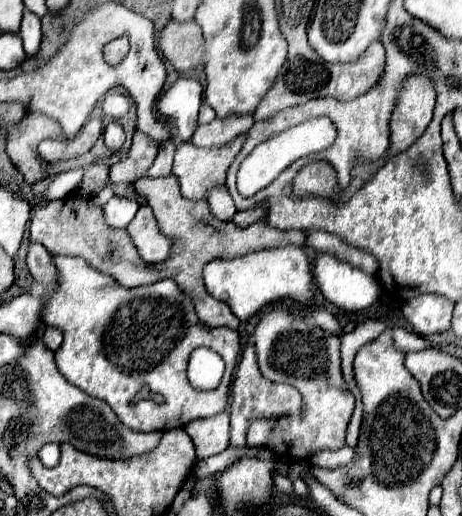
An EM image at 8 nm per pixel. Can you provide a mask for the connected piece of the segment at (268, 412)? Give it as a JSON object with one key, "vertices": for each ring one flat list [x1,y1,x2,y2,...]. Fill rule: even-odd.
{"vertices":[[249,343,243,351,243,359,241,359,237,373,235,373,235,383,231,387,231,411,229,413,231,413,231,447,247,449,245,435,247,435,247,427,251,421,277,419,277,417,285,417,285,415,301,415,303,413,303,399,295,387,271,383,259,373,253,343]]}

